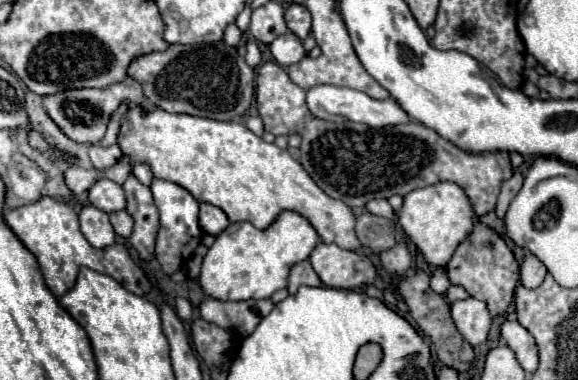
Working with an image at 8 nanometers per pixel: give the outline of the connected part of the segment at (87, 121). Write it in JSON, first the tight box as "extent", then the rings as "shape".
{"extent":[42,76,146,144],"shape":[[[126,76],[122,82],[118,84],[110,84],[106,88],[78,88],[78,90],[64,90],[58,94],[48,94],[42,98],[44,110],[48,112],[48,116],[56,122],[56,126],[74,142],[78,144],[96,144],[104,138],[106,134],[106,126],[110,122],[110,116],[114,114],[114,110],[118,110],[120,104],[134,104],[140,106],[142,112],[146,112],[146,96],[142,86]]]}

